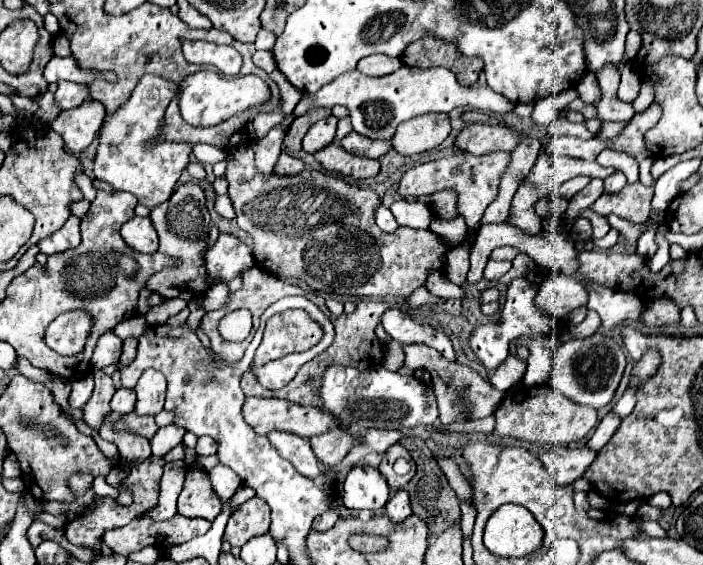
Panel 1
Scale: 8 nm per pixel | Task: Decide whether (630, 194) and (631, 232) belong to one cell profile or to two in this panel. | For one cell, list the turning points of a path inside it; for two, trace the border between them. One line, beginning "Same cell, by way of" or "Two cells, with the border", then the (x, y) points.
Two cells, with the border (606, 217), (610, 214), (617, 214), (620, 218), (623, 218), (624, 220), (629, 220), (633, 223), (641, 224), (645, 221), (648, 221)

